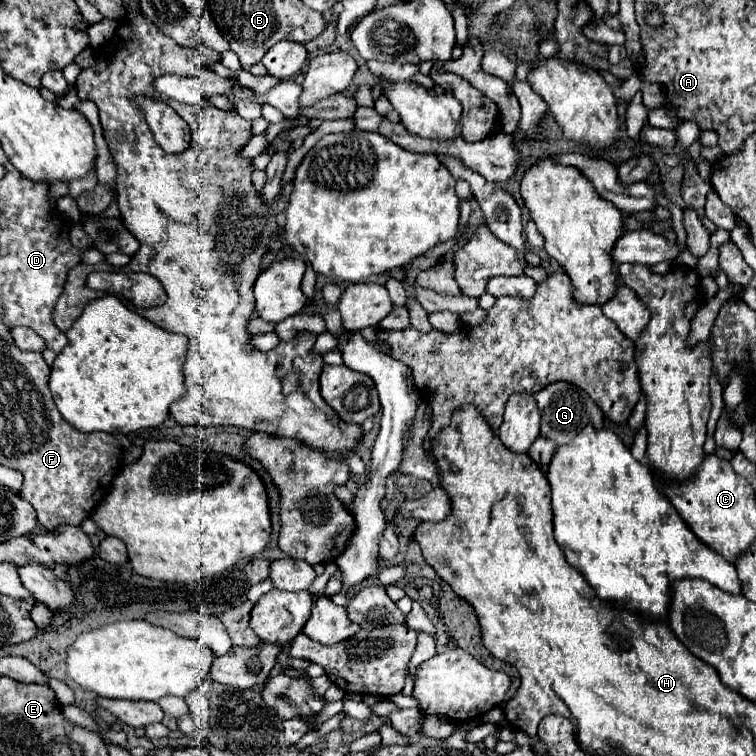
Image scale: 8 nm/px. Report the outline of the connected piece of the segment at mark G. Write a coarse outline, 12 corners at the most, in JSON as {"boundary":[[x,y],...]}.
{"boundary":[[553,382],[533,394],[541,436],[571,444],[601,408],[577,386]]}

